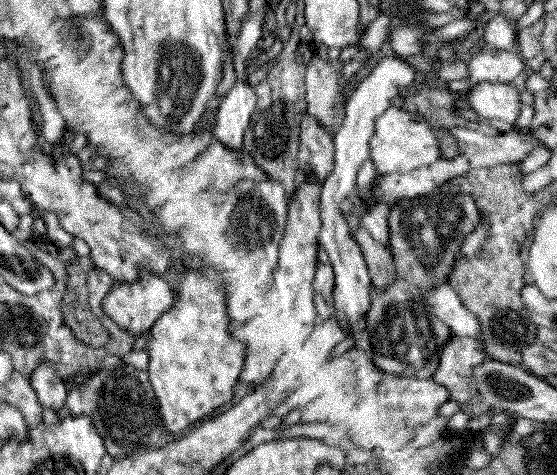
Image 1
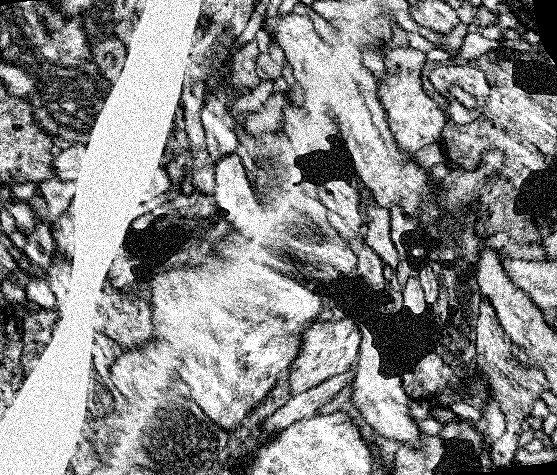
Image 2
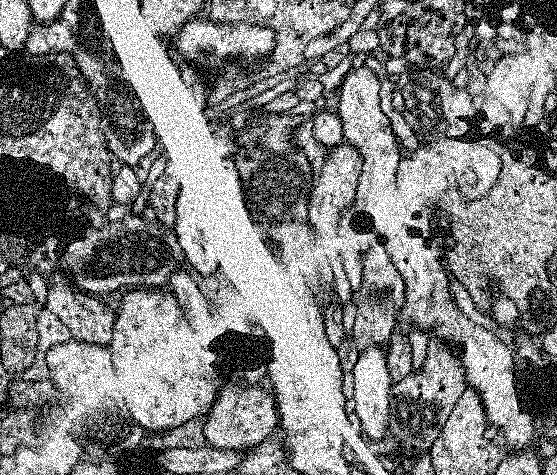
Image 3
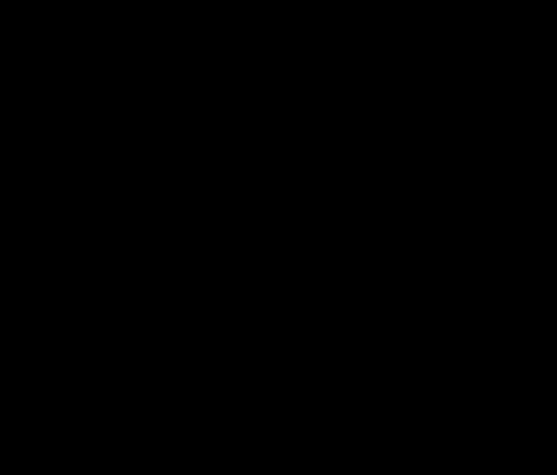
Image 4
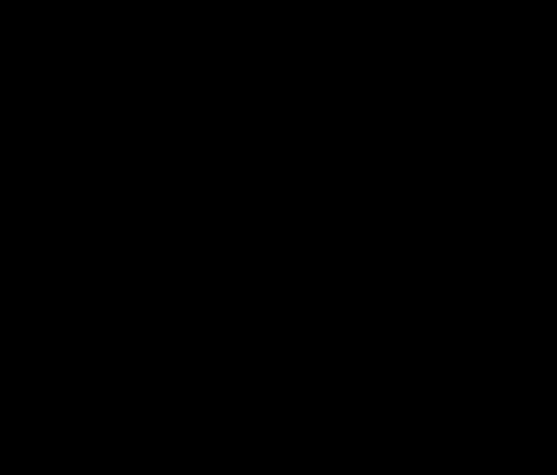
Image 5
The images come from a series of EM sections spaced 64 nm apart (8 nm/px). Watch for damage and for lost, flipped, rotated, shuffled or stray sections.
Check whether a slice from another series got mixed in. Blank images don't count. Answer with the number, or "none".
none

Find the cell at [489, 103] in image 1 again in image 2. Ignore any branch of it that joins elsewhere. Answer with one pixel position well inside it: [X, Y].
[429, 13]

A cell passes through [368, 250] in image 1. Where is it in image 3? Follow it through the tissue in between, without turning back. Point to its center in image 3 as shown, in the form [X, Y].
[399, 356]

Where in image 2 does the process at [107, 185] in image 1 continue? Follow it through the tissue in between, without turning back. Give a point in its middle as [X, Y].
[23, 215]

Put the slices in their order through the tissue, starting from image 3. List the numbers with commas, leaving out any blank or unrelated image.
3, 2, 1

